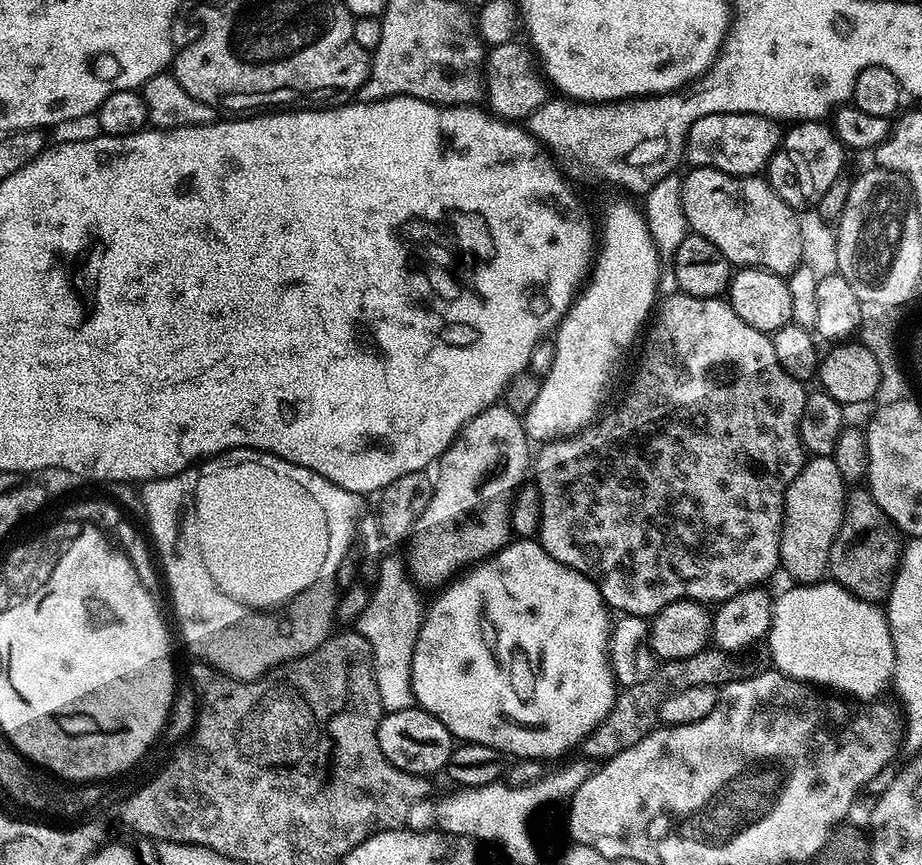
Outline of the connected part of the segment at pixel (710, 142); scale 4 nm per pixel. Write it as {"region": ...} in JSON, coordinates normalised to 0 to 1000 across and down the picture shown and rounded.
{"region":[[[812,129],[766,132],[766,136],[757,136],[757,141],[753,141],[753,146],[748,146],[746,158],[742,165],[742,179],[747,191],[757,194],[778,194],[793,203],[819,203],[832,195],[833,185],[842,177],[847,161],[847,145],[831,134],[813,132]]]}

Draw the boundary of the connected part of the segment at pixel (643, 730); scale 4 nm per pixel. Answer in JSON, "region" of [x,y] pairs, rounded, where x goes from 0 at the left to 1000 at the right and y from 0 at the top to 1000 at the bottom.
{"region":[[[769,747],[748,761],[717,766],[714,772],[714,784],[678,795],[669,803],[662,825],[657,825],[653,836],[633,855],[632,873],[639,880],[654,881],[675,872],[675,867],[688,862],[688,858],[696,858],[696,853],[701,853],[701,849],[705,849],[708,842],[713,840],[716,817],[726,800],[744,798],[748,793],[784,793],[794,790],[795,786],[808,785],[809,776],[807,777],[805,769],[798,768],[798,763],[797,757]]]}

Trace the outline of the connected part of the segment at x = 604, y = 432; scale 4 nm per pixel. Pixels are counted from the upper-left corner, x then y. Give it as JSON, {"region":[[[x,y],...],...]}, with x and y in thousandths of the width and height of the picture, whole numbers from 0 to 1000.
{"region":[[[739,336],[733,341],[720,342],[702,380],[702,388],[694,422],[690,425],[690,436],[685,439],[685,450],[674,465],[672,473],[662,477],[659,482],[656,480],[650,488],[617,508],[587,512],[586,524],[582,527],[580,524],[579,527],[579,558],[588,576],[584,628],[590,632],[592,640],[610,650],[610,654],[618,654],[641,668],[661,704],[668,706],[669,703],[669,709],[678,712],[706,714],[727,701],[727,696],[791,694],[810,680],[828,676],[828,671],[846,657],[846,609],[850,598],[850,572],[857,557],[861,557],[861,553],[870,543],[874,531],[866,497],[874,449],[869,440],[848,428],[848,418],[844,418],[844,413],[839,409],[836,387],[818,382],[818,377],[805,372],[805,368],[796,363],[793,351],[785,345],[757,345]]]}

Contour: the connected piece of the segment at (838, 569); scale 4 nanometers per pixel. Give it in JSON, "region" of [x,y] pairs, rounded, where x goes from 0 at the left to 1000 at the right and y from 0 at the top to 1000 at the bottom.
{"region":[[[937,562],[919,570],[915,576],[915,602],[900,636],[900,666],[908,675],[936,694],[959,696],[967,682],[967,668],[978,642],[978,616],[967,605],[957,585],[947,576],[945,568]]]}

